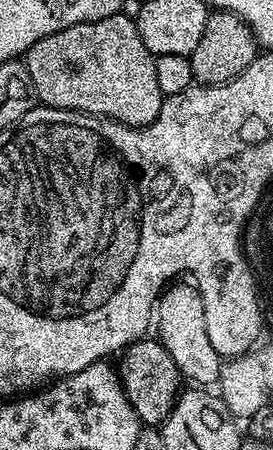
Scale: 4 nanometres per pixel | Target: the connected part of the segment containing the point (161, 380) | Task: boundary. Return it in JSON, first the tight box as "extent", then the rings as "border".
{"extent":[118,337,182,425],"border":[[[145,337],[132,343],[123,352],[122,358],[124,360],[118,363],[120,380],[124,383],[126,397],[134,405],[141,424],[163,425],[182,394],[182,376],[178,365],[174,365],[174,357],[170,357],[159,338]]]}

